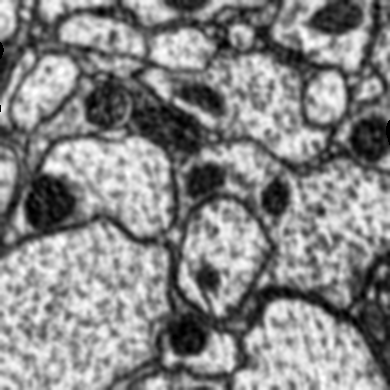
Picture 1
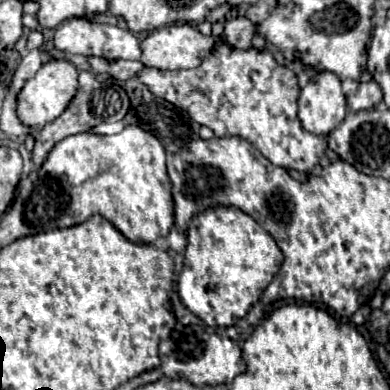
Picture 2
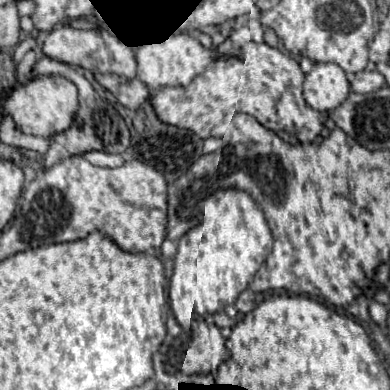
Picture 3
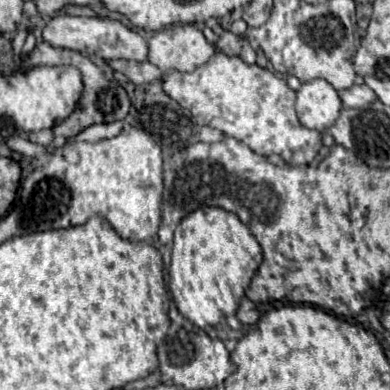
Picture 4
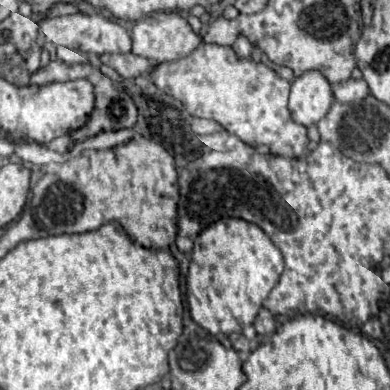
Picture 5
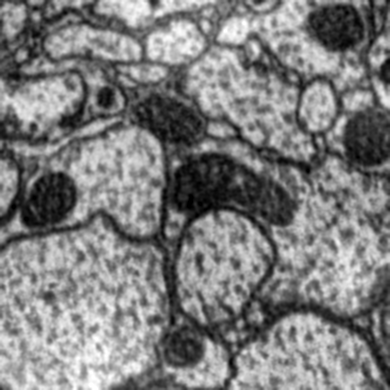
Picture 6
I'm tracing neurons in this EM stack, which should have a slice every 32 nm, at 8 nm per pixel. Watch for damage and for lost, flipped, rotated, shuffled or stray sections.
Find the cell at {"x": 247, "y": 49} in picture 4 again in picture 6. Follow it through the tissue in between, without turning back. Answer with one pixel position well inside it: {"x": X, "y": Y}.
{"x": 254, "y": 50}

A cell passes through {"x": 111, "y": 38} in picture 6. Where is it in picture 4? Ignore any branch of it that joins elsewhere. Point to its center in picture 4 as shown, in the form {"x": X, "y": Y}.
{"x": 100, "y": 38}

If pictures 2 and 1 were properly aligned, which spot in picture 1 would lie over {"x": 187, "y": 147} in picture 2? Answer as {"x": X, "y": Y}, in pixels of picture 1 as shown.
{"x": 194, "y": 152}

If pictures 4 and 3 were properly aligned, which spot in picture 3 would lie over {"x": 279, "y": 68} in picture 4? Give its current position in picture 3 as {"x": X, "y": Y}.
{"x": 291, "y": 52}

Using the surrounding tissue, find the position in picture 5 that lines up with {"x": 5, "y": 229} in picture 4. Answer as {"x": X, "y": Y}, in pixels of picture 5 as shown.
{"x": 17, "y": 233}

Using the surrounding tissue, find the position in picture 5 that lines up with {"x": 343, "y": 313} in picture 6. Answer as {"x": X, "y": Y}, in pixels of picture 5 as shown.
{"x": 351, "y": 320}

